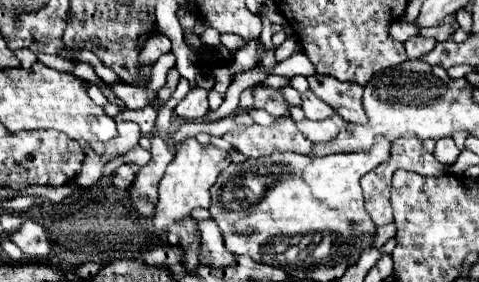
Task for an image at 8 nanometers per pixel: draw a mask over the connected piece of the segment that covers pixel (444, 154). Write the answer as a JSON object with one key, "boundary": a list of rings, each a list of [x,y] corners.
{"boundary":[[[444,138],[444,140],[438,140],[436,142],[436,148],[434,148],[434,156],[438,158],[438,162],[442,162],[444,166],[452,166],[458,158],[460,150],[456,148],[454,140],[452,138]]]}

